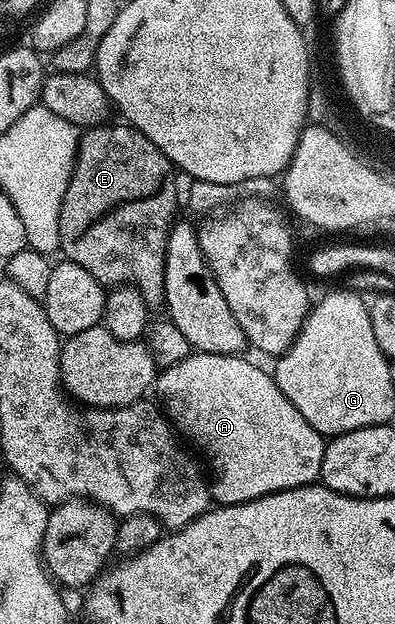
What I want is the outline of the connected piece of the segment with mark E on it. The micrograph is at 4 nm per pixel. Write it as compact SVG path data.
M120 124L121 126L109 125L92 125L80 135L73 177L69 179L67 192L63 196L63 204L59 212L59 240L61 241L59 250L68 261L79 264L79 268L87 268L87 272L91 272L91 276L95 276L97 282L109 288L124 285L132 286L141 295L141 299L144 300L146 305L150 308L160 307L165 301L165 249L169 239L169 227L175 221L173 213L179 209L177 193L175 192L175 180L173 179L175 167L167 156L163 156L163 152L159 152L159 148L155 148L155 144L151 144L151 140L147 140L147 136L141 134L140 130L135 130L128 124Z

